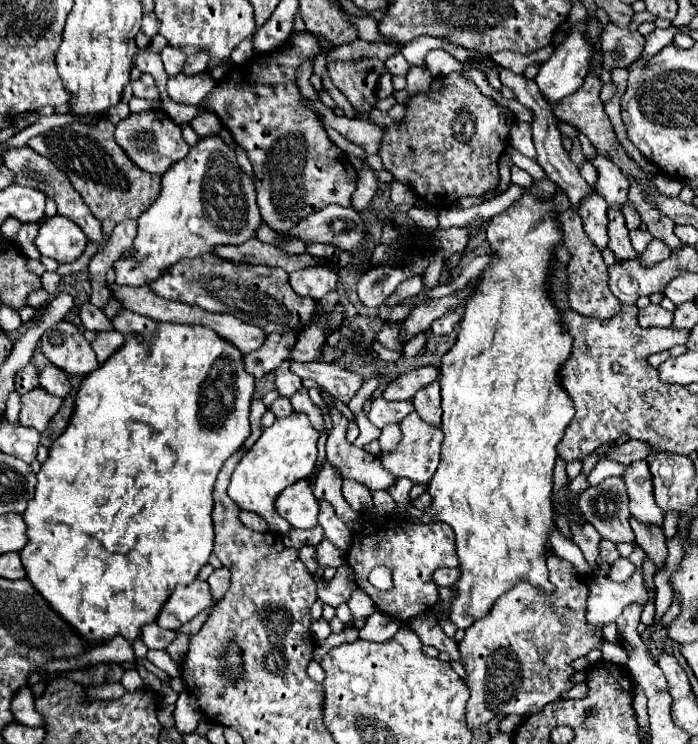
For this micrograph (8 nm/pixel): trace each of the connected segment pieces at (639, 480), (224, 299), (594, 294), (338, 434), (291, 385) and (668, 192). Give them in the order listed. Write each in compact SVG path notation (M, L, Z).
M641 460L628 466L624 478L632 516L642 524L662 528L666 512L654 502L652 475L647 462Z
M216 254L196 256L192 260L180 260L160 276L148 284L158 296L168 300L180 300L192 306L200 306L208 312L216 314L232 314L248 324L260 326L266 334L292 330L304 324L316 310L316 302L306 296L298 296L290 284L288 274L282 268L268 266L234 266L224 262Z
M572 208L566 212L558 214L558 228L564 234L564 246L570 252L570 262L566 264L566 292L568 292L568 304L578 310L580 314L586 316L596 316L596 318L610 318L614 314L620 312L620 300L616 300L616 296L612 296L610 288L608 288L608 266L602 258L600 248L596 248L596 244L592 244L592 240L588 240L586 232L582 230L582 220L578 216L578 212L574 212Z
M322 390L322 398L324 398L324 402L326 402L326 406L328 406L330 414L332 414L332 422L334 422L334 430L326 440L328 464L332 468L336 468L342 478L354 478L356 482L364 484L372 492L384 490L390 484L394 484L396 478L382 468L378 456L366 454L364 450L356 448L354 444L350 444L346 440L348 420L344 418L342 412L338 412L336 408L330 406L328 392Z
M284 362L284 364L276 370L276 388L278 388L280 396L286 396L286 398L294 396L294 392L298 392L298 390L304 388L304 386L302 386L302 380L300 380L296 374L290 372L288 362Z
M662 173L656 175L653 182L663 195L670 198L678 198L678 194L682 190L682 184L678 178L670 178L670 176Z

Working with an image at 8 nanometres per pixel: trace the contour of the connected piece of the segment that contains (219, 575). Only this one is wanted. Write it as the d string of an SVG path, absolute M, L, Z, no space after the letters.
M218 568L218 570L214 570L212 574L210 574L210 578L208 578L208 584L210 584L210 588L212 588L212 596L214 596L214 600L218 602L224 594L226 594L226 590L230 588L230 570L228 568Z

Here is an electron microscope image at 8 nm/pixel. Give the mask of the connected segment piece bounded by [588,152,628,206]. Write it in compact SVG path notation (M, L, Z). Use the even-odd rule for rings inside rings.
M596 152L592 158L588 158L590 164L596 166L598 170L598 182L596 182L596 192L600 192L610 206L614 204L626 204L626 194L628 194L628 180L624 174L620 174L620 168L608 160L608 156Z

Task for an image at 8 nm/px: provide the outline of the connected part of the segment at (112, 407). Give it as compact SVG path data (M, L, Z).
M126 308L118 310L118 314L112 318L112 326L120 334L124 334L124 344L102 366L84 376L74 398L74 412L68 420L68 426L62 436L52 442L48 460L36 474L38 486L34 502L30 502L24 512L28 544L22 550L22 562L26 568L26 578L50 602L50 606L66 622L70 622L92 646L100 640L110 640L116 634L122 634L130 642L138 638L140 628L156 620L162 604L172 594L172 590L178 584L194 582L200 568L208 562L214 548L212 488L216 482L216 474L220 472L226 458L230 458L250 436L250 404L256 392L256 378L246 372L244 354L234 344L228 344L228 340L224 340L222 336L216 336L216 332L212 332L210 328L166 324L140 316Z

